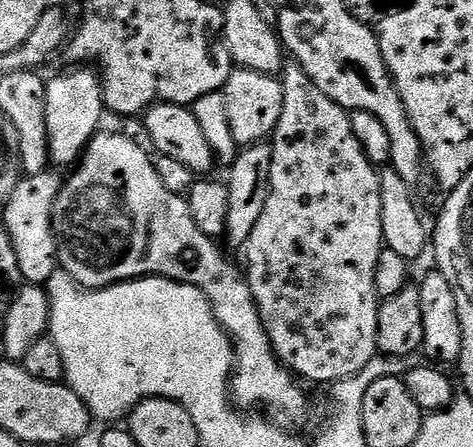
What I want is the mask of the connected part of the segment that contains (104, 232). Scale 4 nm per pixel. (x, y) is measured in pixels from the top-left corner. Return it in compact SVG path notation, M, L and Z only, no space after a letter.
M101 130L97 132L94 139L89 142L87 148L84 150L83 156L80 157L78 163L71 169L71 172L72 177L70 177L69 180L67 177L60 185L60 193L54 202L54 210L52 211L52 232L56 235L56 258L59 267L66 274L70 274L70 278L74 278L74 282L78 282L83 288L89 290L93 288L108 288L111 284L122 284L125 280L138 280L146 276L154 275L163 276L165 280L176 280L180 284L194 286L208 299L208 303L212 305L214 318L220 323L221 328L227 332L228 338L232 342L234 349L234 367L230 381L232 403L241 410L263 410L271 419L277 422L283 422L288 426L306 423L308 420L308 396L299 388L301 385L298 383L297 377L289 372L274 354L274 350L270 346L270 338L262 326L262 318L258 314L254 298L250 294L250 286L248 285L245 273L241 271L237 265L236 269L235 266L220 253L220 248L216 245L219 243L217 243L213 237L202 234L202 230L198 230L198 226L194 226L194 218L190 214L190 206L188 205L187 199L185 199L184 196L179 196L170 190L166 190L166 186L162 186L162 178L158 178L158 170L156 169L153 157L147 152L138 150L138 146L134 146L134 142L130 142L130 138L121 136L119 131L112 130L112 132L107 132L107 130Z

